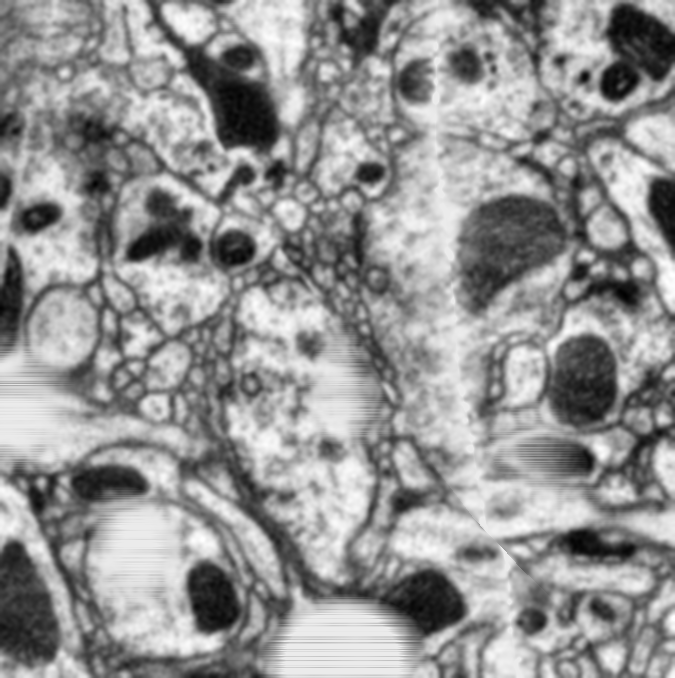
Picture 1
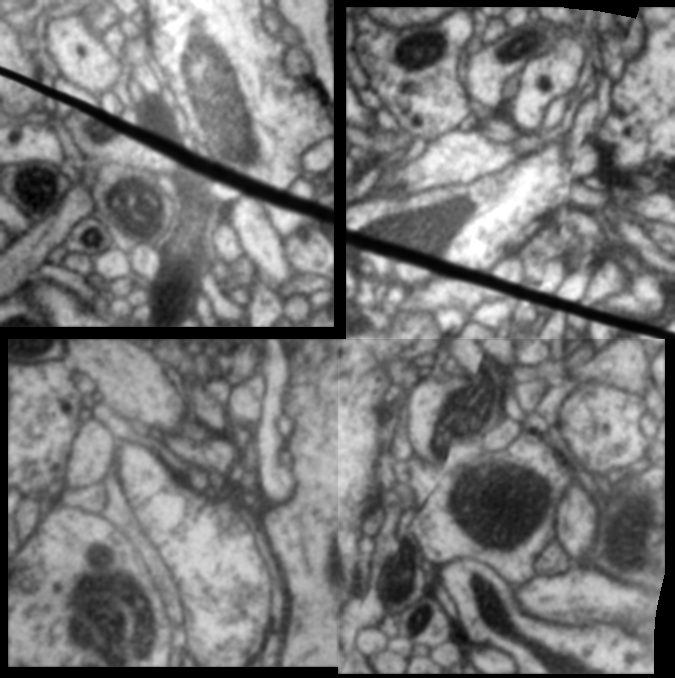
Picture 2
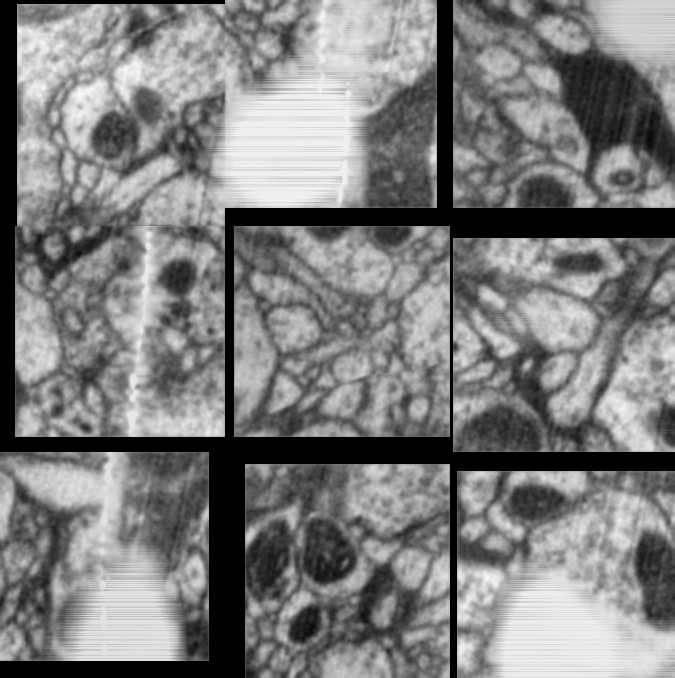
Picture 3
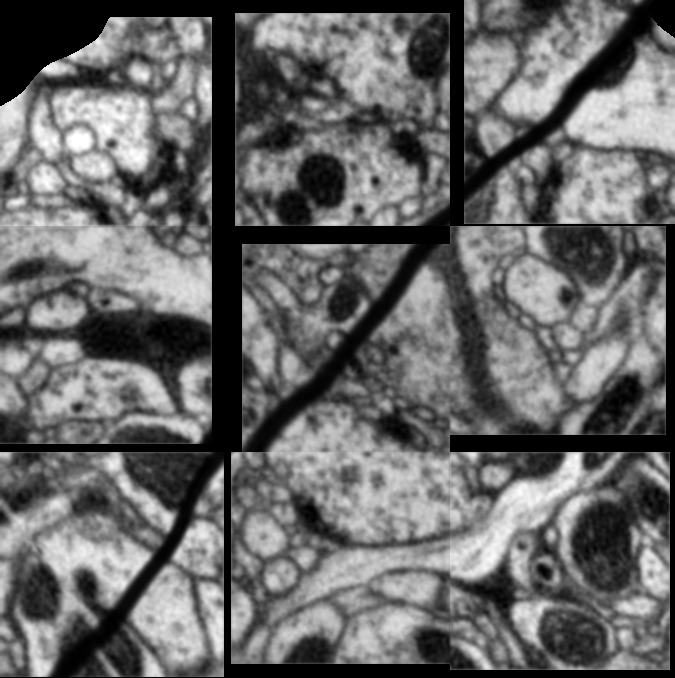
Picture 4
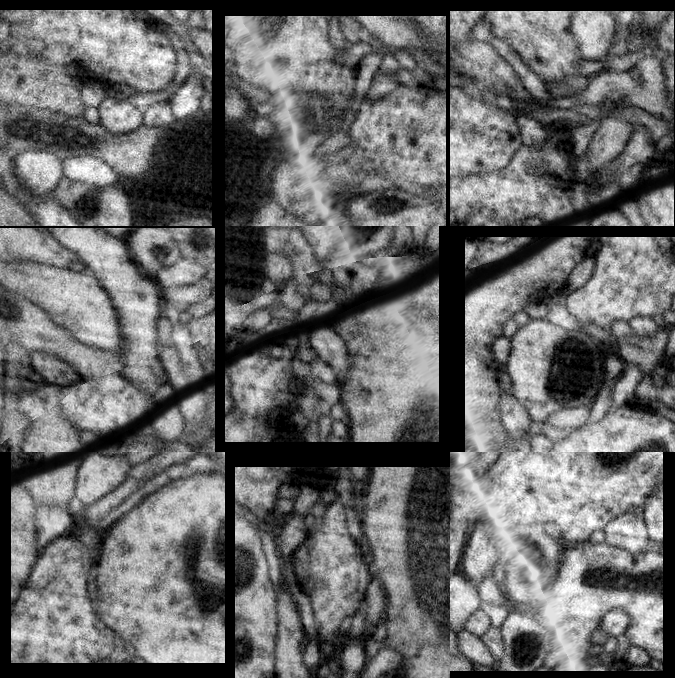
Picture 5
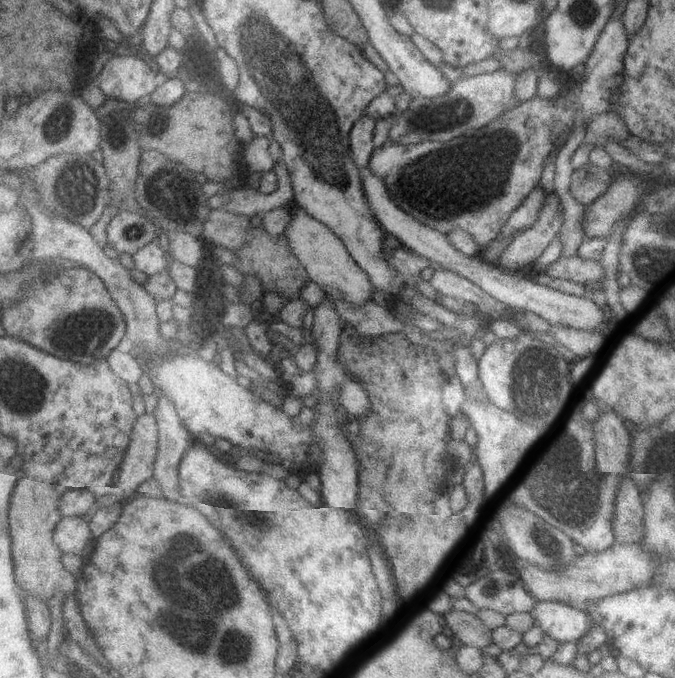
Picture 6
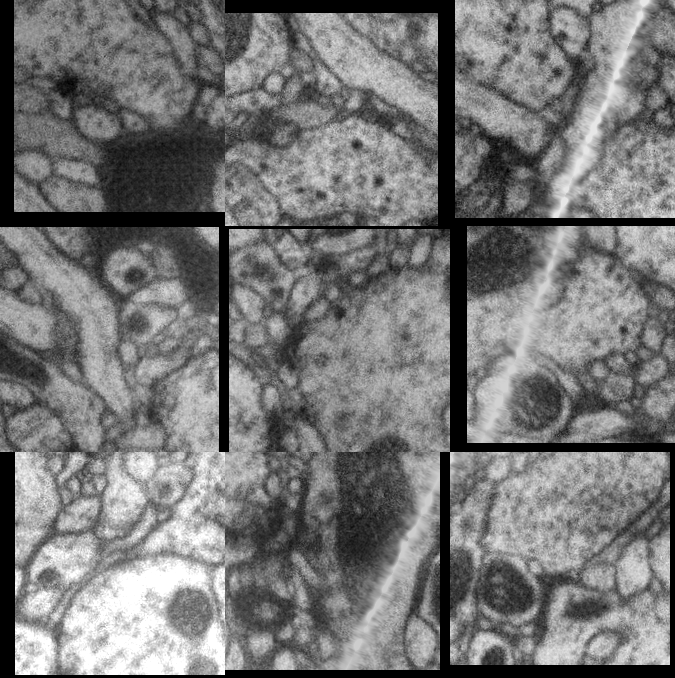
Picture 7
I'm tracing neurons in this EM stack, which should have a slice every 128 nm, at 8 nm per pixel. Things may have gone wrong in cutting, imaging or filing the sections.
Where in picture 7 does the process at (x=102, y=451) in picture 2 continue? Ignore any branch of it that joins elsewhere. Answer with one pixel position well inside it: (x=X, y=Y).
(x=142, y=463)

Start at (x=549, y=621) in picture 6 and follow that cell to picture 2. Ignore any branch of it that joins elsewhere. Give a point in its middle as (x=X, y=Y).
(x=498, y=666)

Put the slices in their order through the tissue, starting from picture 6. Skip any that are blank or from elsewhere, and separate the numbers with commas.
6, 2, 5, 7, 3, 4, 1

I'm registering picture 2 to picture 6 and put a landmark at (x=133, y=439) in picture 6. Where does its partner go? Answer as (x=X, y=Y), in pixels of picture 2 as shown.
(x=78, y=445)

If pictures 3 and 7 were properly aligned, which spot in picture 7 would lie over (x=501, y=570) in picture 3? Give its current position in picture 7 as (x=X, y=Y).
(x=41, y=648)

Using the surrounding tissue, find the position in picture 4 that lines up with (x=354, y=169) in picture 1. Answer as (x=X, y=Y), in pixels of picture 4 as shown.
(x=320, y=328)

